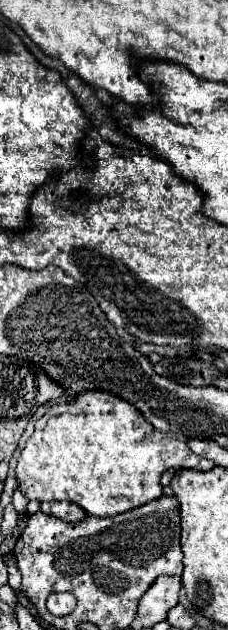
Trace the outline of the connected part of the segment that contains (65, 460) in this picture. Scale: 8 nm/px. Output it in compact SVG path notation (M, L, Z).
M86 391L76 399L66 399L64 403L50 407L36 421L34 433L18 457L16 481L18 489L30 501L36 499L42 503L66 499L84 507L90 515L114 517L162 497L162 473L170 467L182 467L184 455L192 455L184 435L156 431L130 403L116 399L116 395L108 395L108 391Z

